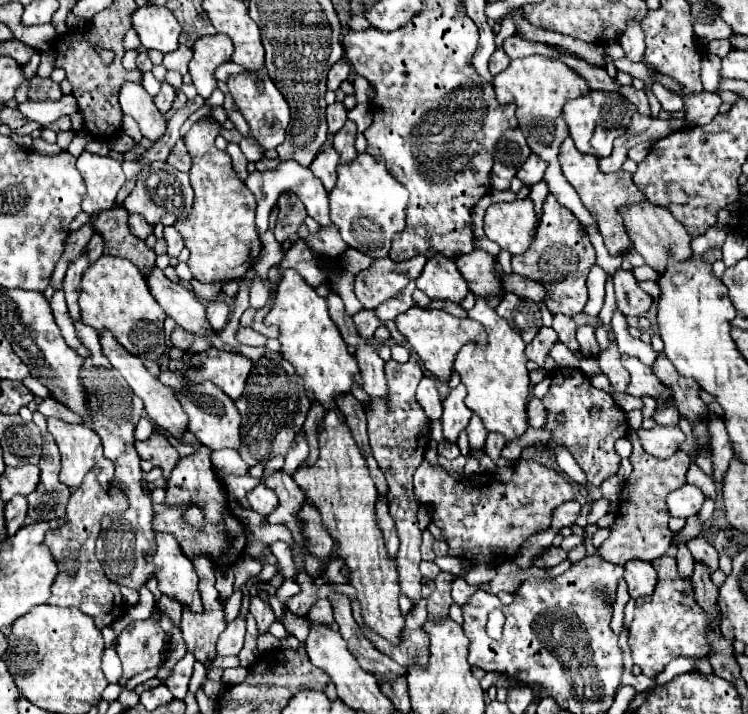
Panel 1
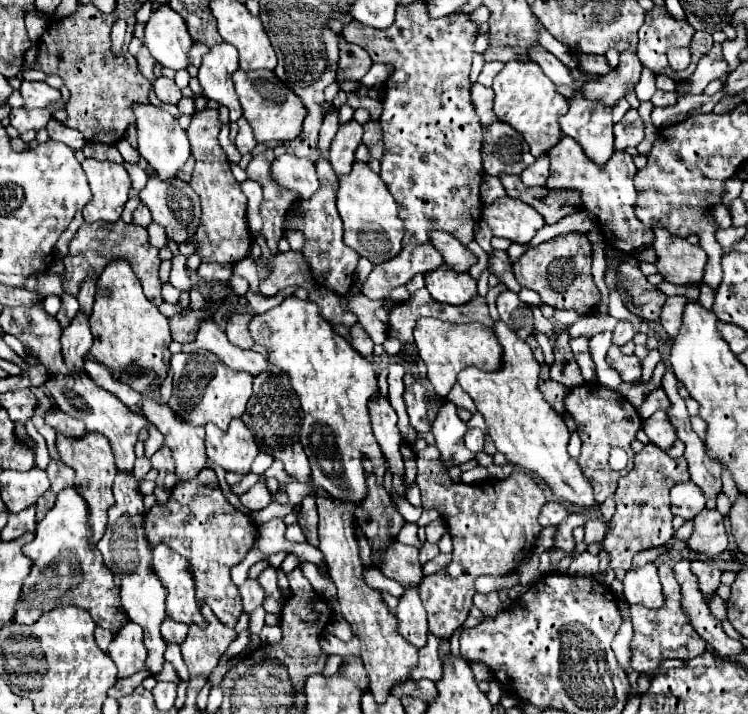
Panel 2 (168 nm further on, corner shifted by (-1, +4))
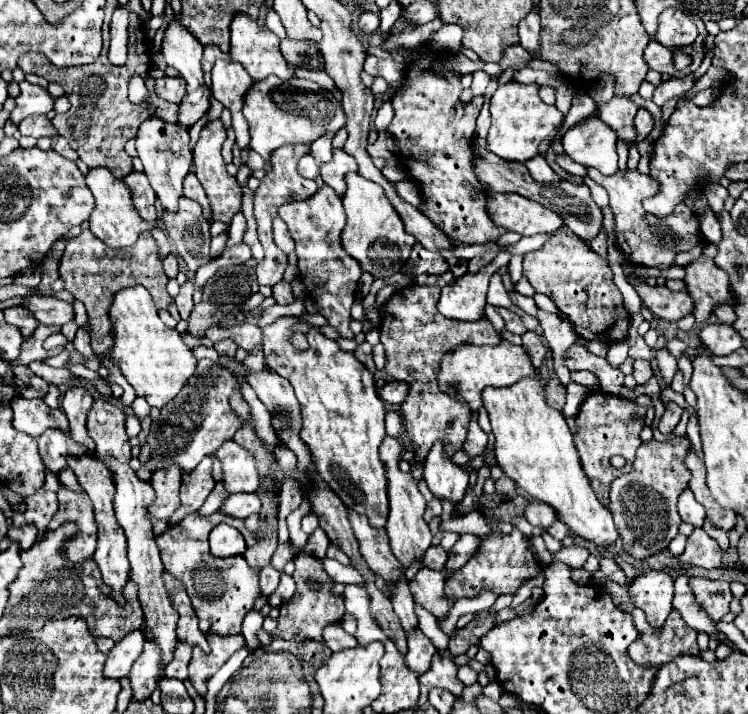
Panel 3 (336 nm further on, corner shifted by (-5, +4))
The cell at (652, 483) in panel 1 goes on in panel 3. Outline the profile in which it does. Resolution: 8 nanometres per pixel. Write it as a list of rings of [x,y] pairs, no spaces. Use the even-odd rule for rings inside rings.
[[[671,436],[665,442],[643,442],[633,460],[633,468],[613,480],[609,512],[623,540],[625,550],[633,558],[649,558],[669,546],[677,536],[681,518],[677,514],[677,498],[689,484],[689,470],[685,468],[685,452],[689,450],[687,436]]]

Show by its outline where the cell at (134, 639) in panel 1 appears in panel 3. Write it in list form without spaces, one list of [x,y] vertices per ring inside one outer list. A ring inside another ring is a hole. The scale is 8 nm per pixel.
[[[135,630],[129,636],[125,636],[121,642],[115,644],[115,648],[109,652],[105,668],[103,668],[103,676],[107,678],[125,678],[133,666],[133,662],[141,656],[143,652],[143,632]]]

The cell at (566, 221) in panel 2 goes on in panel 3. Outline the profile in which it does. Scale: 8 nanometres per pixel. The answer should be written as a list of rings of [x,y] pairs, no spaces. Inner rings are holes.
[[[499,252],[493,262],[481,268],[477,274],[465,274],[457,278],[453,286],[445,286],[441,290],[441,300],[437,304],[439,312],[447,318],[455,320],[483,320],[485,304],[487,304],[487,284],[491,274],[507,265],[512,257],[510,252]]]

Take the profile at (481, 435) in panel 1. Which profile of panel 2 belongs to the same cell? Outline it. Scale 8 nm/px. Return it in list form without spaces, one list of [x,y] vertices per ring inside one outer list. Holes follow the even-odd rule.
[[[469,428],[465,434],[465,446],[471,452],[481,452],[483,444],[485,444],[485,434],[479,428]]]

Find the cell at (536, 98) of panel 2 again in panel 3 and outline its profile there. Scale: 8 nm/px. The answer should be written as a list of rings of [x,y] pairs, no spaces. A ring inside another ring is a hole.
[[[507,82],[497,88],[491,98],[491,128],[487,134],[487,148],[497,154],[501,160],[507,162],[527,162],[537,156],[539,144],[555,132],[555,128],[563,122],[563,114],[555,108],[545,104],[539,94],[537,84],[519,84]]]

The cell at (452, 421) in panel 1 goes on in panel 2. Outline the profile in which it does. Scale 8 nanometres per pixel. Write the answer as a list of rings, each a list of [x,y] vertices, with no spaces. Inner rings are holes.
[[[445,400],[439,406],[431,432],[435,436],[435,442],[441,452],[441,460],[445,464],[445,468],[449,468],[453,464],[463,464],[463,462],[475,458],[475,454],[469,452],[463,444],[463,434],[467,432],[467,422],[461,420],[457,406],[453,402]]]

